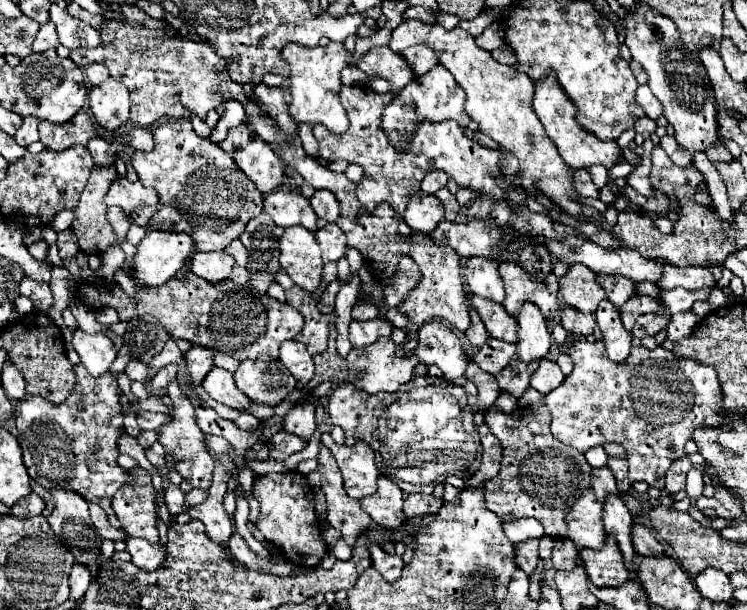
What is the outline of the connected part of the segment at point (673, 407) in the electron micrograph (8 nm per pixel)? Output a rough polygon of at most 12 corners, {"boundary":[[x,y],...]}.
{"boundary":[[575,340],[551,434],[625,448],[629,480],[665,486],[695,428],[727,414],[711,366],[657,346],[623,364]]}

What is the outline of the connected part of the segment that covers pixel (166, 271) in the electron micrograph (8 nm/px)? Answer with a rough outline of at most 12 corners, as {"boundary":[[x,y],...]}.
{"boundary":[[149,230],[131,278],[161,286],[183,268],[195,240]]}

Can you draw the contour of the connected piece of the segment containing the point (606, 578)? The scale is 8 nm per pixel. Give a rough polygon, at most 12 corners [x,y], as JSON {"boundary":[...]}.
{"boundary":[[607,536],[603,550],[579,552],[595,586],[621,586],[623,554]]}

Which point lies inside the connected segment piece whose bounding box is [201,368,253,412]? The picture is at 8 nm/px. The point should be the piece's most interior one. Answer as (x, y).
(219, 384)

